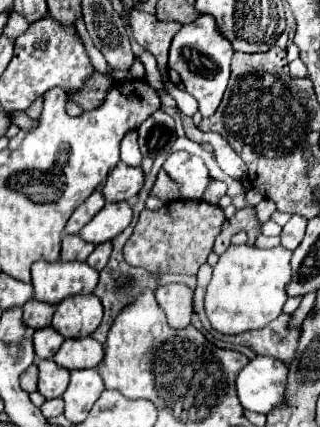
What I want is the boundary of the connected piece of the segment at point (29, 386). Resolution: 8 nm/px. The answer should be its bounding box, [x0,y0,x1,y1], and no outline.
[21,365,37,393]

